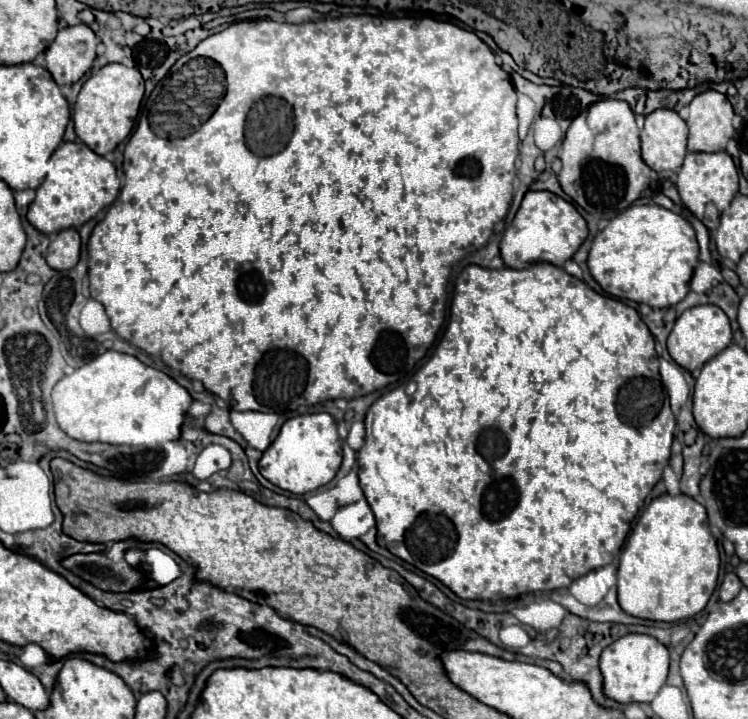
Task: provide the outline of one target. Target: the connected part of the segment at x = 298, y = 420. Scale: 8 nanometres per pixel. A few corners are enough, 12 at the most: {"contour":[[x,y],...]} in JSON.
{"contour":[[330,414],[282,424],[258,466],[274,486],[308,494],[342,464]]}

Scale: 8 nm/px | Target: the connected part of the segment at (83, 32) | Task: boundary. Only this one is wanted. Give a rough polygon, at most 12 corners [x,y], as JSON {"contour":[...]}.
{"contour":[[66,26],[46,50],[58,86],[78,82],[96,58],[98,38]]}

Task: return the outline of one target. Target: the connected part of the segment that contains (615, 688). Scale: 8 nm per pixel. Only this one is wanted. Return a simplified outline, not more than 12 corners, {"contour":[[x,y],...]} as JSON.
{"contour":[[626,634],[600,656],[602,690],[650,702],[668,678],[668,648]]}

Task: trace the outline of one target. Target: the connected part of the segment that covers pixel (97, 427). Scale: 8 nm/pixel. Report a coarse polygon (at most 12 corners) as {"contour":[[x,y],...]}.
{"contour":[[108,350],[52,390],[70,438],[148,446],[180,436],[192,398]]}

